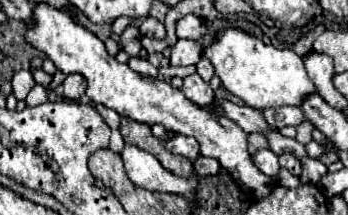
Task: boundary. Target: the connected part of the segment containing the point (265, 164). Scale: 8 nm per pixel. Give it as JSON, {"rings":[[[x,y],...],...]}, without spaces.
{"rings":[[[257,150],[253,156],[251,156],[253,164],[267,176],[277,176],[279,172],[279,160],[277,160],[277,154],[273,154],[271,150]]]}

